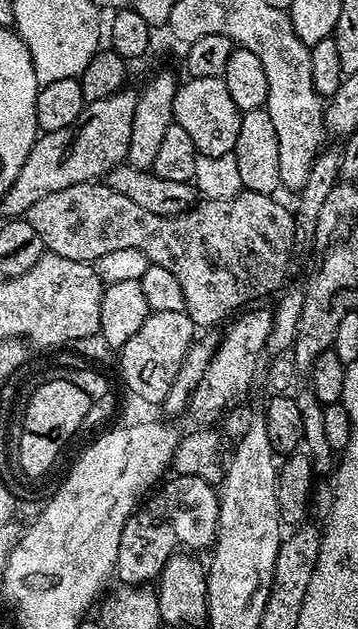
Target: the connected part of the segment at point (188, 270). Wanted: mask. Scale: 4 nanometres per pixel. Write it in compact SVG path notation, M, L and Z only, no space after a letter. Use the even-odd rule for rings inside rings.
M103 181L83 182L82 184L74 184L70 188L62 188L62 192L50 192L50 196L45 196L43 200L38 200L38 204L28 209L26 221L30 224L30 228L34 228L34 232L38 232L38 236L42 236L42 244L45 251L58 256L66 256L66 260L78 260L79 262L95 263L102 256L106 256L106 252L118 252L118 248L138 248L148 258L149 263L153 266L161 266L169 272L174 272L174 276L178 279L178 284L182 284L182 296L184 297L184 313L190 316L190 320L198 328L214 328L218 322L222 321L227 314L234 310L239 311L243 302L252 302L255 298L264 298L267 294L272 294L284 282L284 277L288 274L288 265L292 262L292 249L296 246L296 230L298 223L295 213L291 209L284 207L282 203L275 202L277 199L270 194L259 194L258 192L250 192L249 190L241 190L236 198L230 200L214 200L213 198L204 198L197 201L191 210L186 210L182 214L155 214L154 212L146 212L146 208L141 208L138 204L134 204L134 200L130 200L126 196L122 196L118 192L114 192Z

